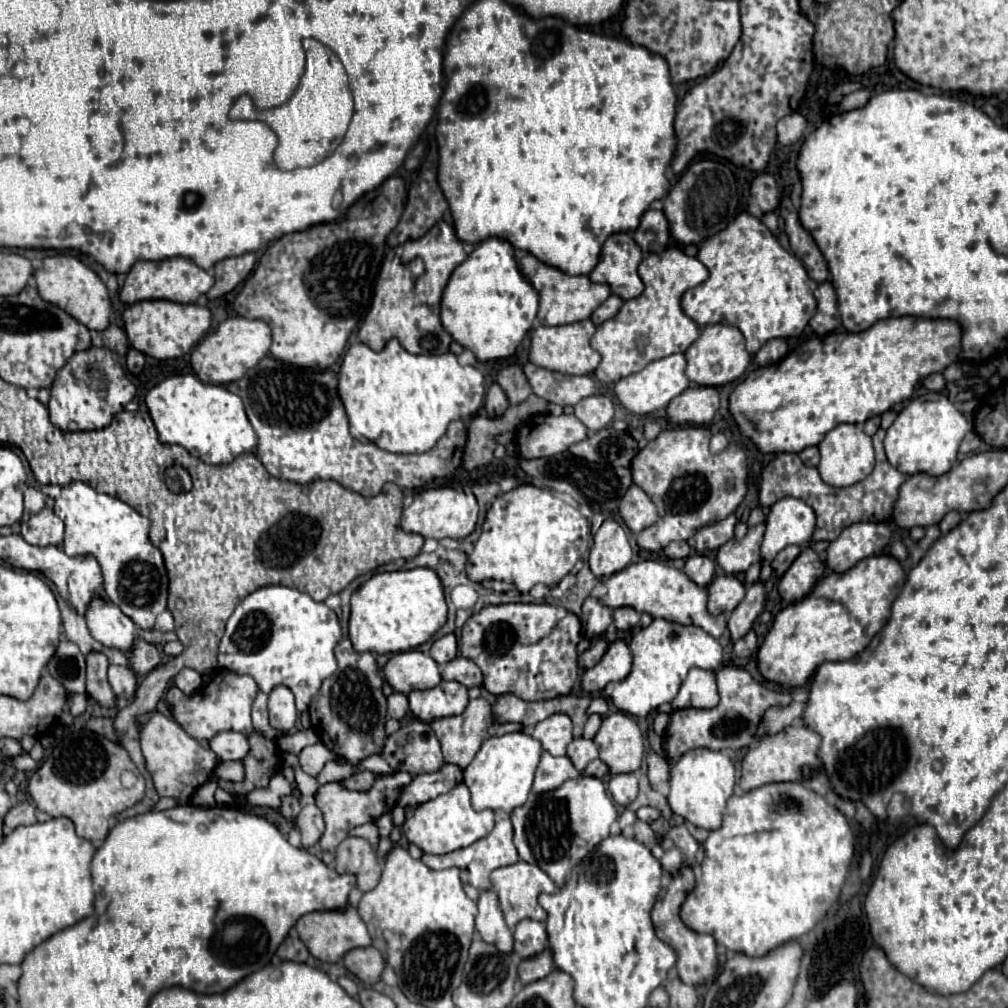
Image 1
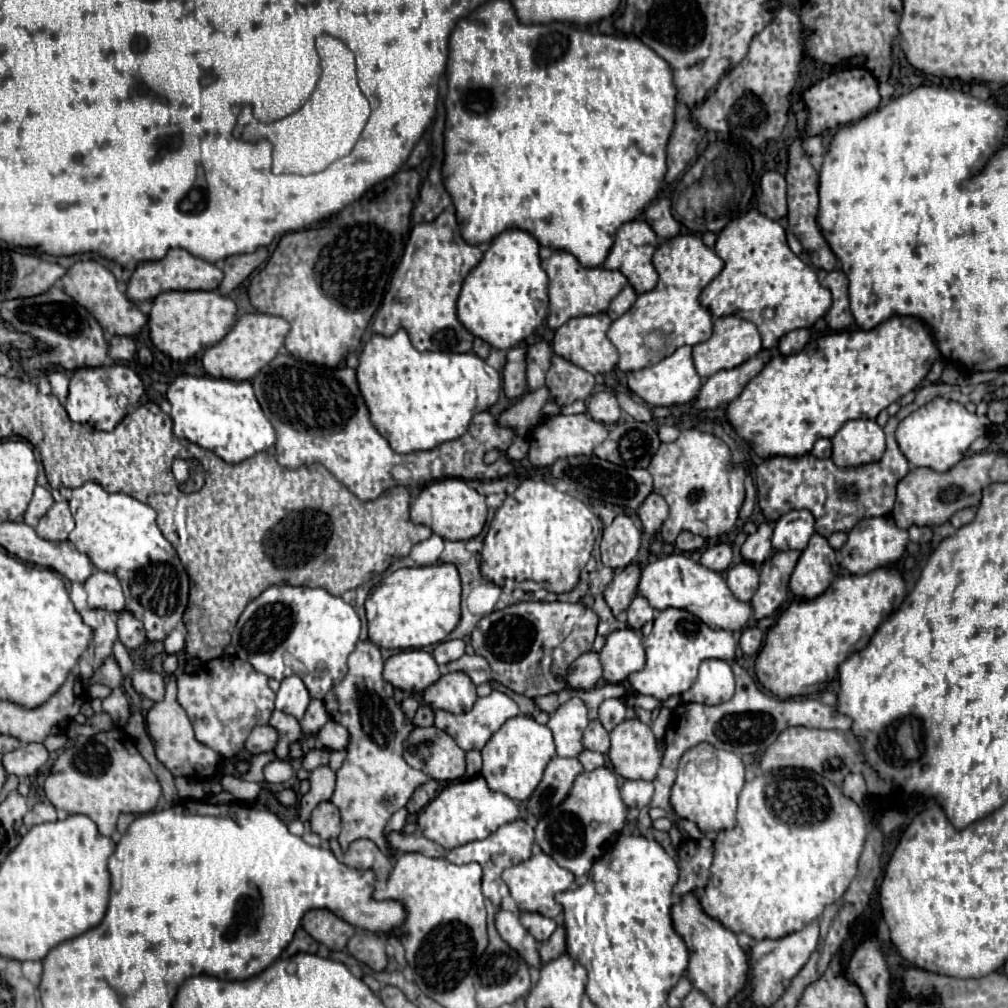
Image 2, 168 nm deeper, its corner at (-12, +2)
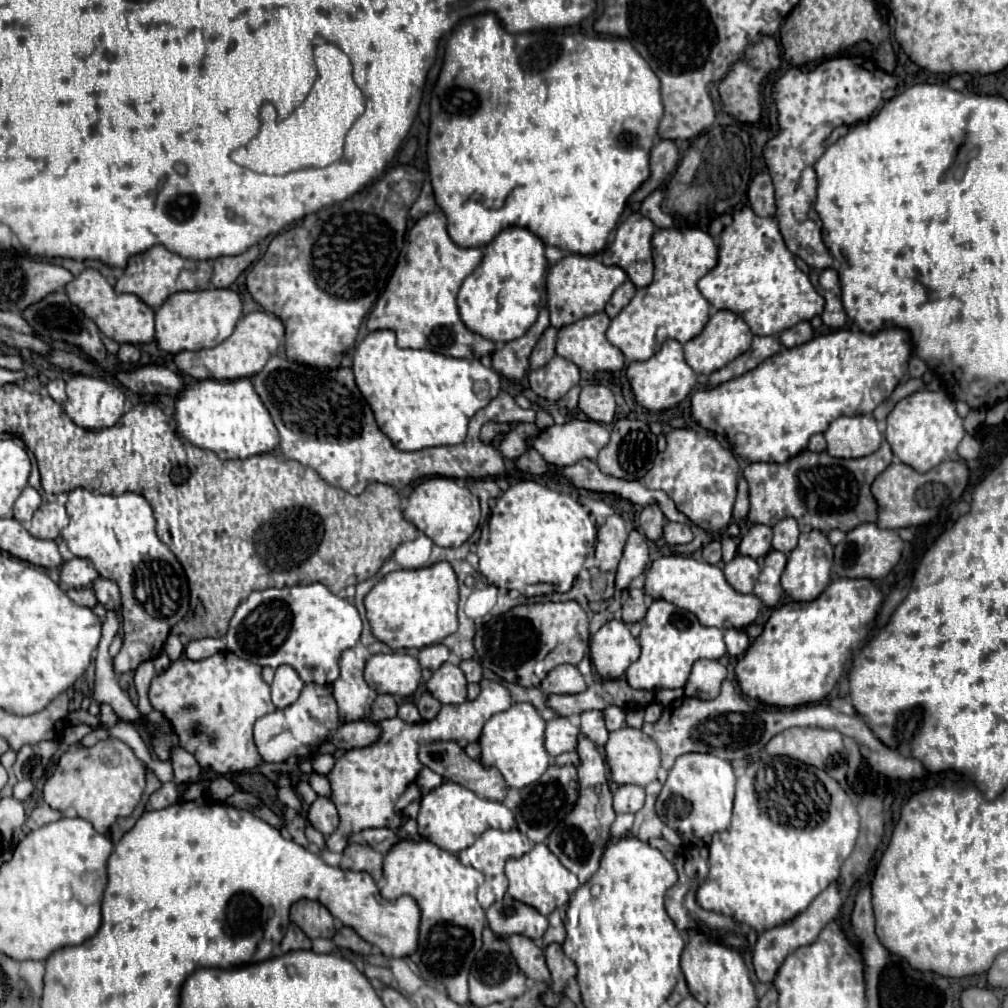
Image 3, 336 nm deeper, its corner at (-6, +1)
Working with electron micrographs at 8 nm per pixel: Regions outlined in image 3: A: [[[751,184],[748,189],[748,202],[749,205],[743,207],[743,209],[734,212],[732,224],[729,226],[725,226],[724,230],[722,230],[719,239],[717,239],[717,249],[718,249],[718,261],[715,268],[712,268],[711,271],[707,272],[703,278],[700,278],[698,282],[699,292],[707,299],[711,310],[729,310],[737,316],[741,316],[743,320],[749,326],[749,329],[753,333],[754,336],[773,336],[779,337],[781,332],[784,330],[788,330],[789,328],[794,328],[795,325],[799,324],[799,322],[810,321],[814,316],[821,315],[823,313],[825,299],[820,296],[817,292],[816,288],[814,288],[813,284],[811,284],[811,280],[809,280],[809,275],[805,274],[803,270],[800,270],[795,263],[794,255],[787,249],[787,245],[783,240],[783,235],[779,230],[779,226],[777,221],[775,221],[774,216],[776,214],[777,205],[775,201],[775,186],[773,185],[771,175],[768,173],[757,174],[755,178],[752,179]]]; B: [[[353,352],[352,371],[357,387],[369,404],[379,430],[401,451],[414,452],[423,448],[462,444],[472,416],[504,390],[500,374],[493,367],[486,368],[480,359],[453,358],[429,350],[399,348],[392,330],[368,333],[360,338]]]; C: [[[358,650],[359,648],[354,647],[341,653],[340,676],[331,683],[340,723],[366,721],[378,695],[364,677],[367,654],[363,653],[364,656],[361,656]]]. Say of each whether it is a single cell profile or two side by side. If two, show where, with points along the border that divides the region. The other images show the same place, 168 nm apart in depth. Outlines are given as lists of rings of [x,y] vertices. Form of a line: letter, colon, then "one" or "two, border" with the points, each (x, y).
A: two, border (749, 204), (758, 215), (773, 217)
B: one
C: one

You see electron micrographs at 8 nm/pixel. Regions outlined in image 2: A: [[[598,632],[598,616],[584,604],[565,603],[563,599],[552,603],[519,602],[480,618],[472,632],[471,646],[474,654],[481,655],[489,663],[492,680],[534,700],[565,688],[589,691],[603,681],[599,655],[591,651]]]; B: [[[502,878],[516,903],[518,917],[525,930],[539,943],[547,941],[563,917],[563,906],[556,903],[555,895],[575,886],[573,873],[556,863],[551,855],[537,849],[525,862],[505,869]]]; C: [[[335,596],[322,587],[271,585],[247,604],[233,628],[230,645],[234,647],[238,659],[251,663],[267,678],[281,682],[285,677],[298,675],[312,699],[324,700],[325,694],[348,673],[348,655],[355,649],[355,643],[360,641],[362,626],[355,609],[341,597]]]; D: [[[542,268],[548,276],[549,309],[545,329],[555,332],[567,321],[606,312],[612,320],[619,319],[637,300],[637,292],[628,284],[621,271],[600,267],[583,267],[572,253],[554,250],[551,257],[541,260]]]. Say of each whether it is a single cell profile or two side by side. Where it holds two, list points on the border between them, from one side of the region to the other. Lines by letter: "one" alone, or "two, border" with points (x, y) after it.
A: two, border (590, 650), (581, 654), (568, 667), (565, 677), (568, 687)
B: two, border (518, 912), (538, 912), (558, 921)
C: one
D: two, border (628, 284), (610, 301), (606, 312)

